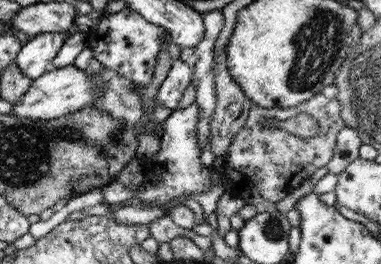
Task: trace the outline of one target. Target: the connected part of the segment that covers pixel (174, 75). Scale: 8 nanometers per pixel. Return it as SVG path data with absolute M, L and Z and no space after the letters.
M179 56L173 58L173 66L163 81L156 95L157 102L165 108L173 110L182 98L183 91L192 81L192 68L189 68Z

